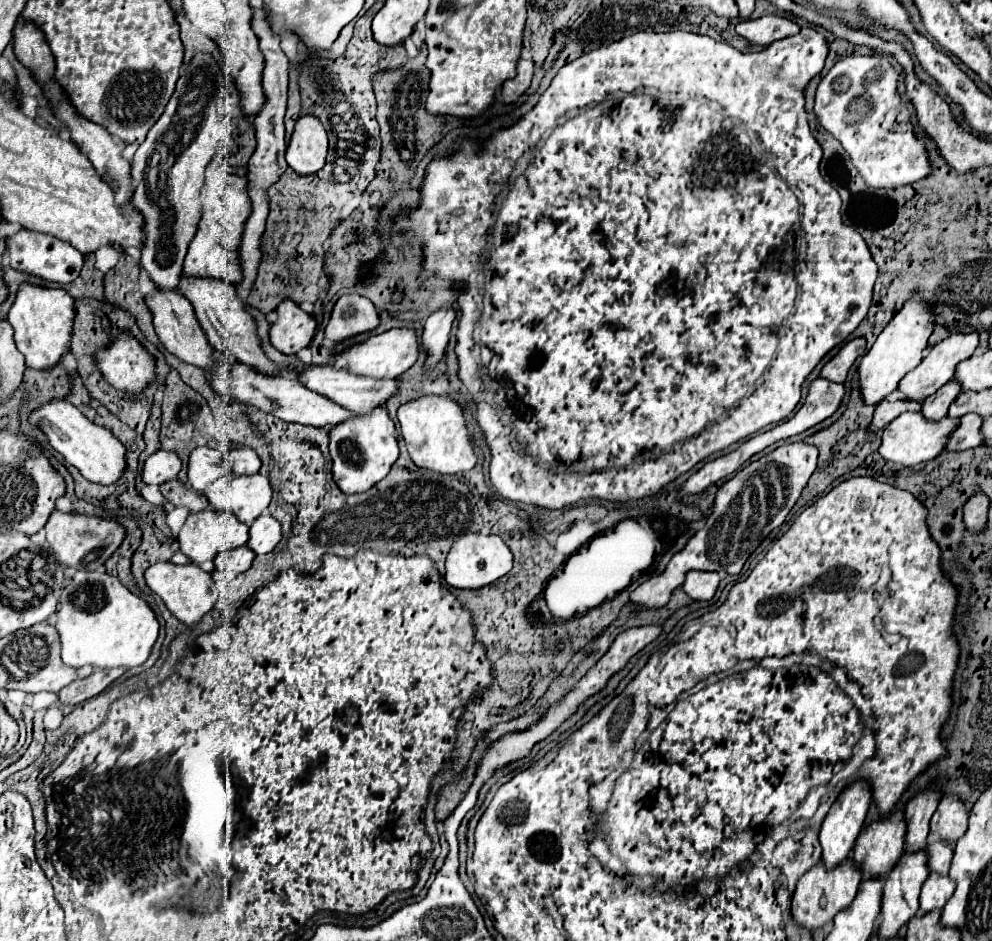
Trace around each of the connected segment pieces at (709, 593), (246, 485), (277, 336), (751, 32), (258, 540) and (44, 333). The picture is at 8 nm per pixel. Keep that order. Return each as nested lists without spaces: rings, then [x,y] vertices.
[[[688,571],[682,589],[696,601],[708,601],[714,597],[716,587],[720,583],[718,573],[708,573],[708,571]]]
[[[256,473],[248,477],[220,477],[204,489],[214,511],[232,511],[240,521],[250,525],[272,501],[268,477]]]
[[[288,297],[276,307],[276,315],[278,317],[270,329],[270,343],[282,353],[298,353],[308,347],[316,331],[314,317]]]
[[[764,15],[760,19],[740,21],[736,25],[736,33],[754,45],[770,45],[772,41],[796,35],[798,31],[800,25],[796,21],[780,15]]]
[[[264,513],[260,515],[252,527],[250,527],[250,539],[248,539],[248,547],[256,553],[256,555],[264,555],[270,553],[270,549],[274,549],[280,541],[282,533],[280,533],[280,523]]]
[[[22,283],[16,291],[16,301],[10,307],[8,321],[14,327],[14,341],[18,351],[26,357],[26,365],[32,369],[46,369],[60,361],[68,351],[72,335],[72,297],[60,287],[40,287],[34,283]]]

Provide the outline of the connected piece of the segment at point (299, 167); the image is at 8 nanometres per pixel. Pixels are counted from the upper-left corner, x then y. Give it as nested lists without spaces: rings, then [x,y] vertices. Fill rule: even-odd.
[[[314,115],[300,117],[286,149],[288,165],[300,175],[312,175],[324,167],[326,153],[328,137],[324,125]]]

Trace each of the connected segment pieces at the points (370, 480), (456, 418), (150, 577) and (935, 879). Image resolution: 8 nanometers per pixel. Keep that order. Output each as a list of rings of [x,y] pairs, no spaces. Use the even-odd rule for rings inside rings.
[[[376,407],[364,417],[354,413],[352,421],[344,421],[344,425],[336,425],[336,429],[330,429],[330,457],[334,461],[334,483],[344,493],[362,493],[378,483],[390,471],[392,463],[398,457],[394,423],[390,421],[388,411],[384,407]]]
[[[426,395],[420,399],[408,401],[398,409],[398,421],[402,425],[402,437],[406,441],[406,449],[418,467],[424,467],[436,473],[440,471],[458,473],[458,471],[468,471],[476,465],[476,455],[468,439],[462,409],[450,397]]]
[[[156,563],[146,569],[144,573],[146,585],[166,603],[170,613],[184,625],[196,625],[200,619],[214,609],[218,593],[214,587],[214,579],[210,573],[202,571],[198,565],[188,563],[188,565],[172,565],[172,563]]]
[[[932,873],[924,881],[922,893],[920,893],[922,913],[930,913],[932,909],[942,909],[946,905],[946,901],[952,897],[952,893],[954,893],[954,881],[950,881],[948,877],[940,877],[940,875]]]

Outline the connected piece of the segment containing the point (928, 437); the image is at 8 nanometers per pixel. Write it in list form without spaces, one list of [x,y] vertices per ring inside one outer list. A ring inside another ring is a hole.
[[[918,411],[902,413],[900,417],[896,417],[884,429],[878,453],[880,453],[882,459],[894,461],[894,463],[900,463],[900,465],[906,465],[906,467],[930,461],[930,459],[934,459],[936,455],[940,455],[944,451],[946,437],[958,427],[958,423],[960,423],[960,419],[950,419],[950,417],[944,417],[942,421],[928,421]]]

